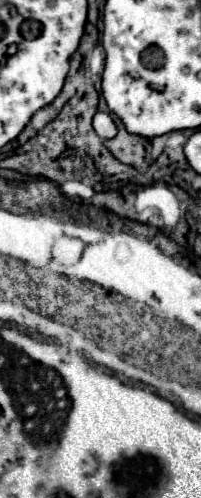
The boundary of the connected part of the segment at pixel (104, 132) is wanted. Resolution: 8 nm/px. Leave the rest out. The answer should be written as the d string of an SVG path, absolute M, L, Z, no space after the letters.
M96 113L92 119L92 127L102 139L112 139L116 135L116 125L108 113Z

